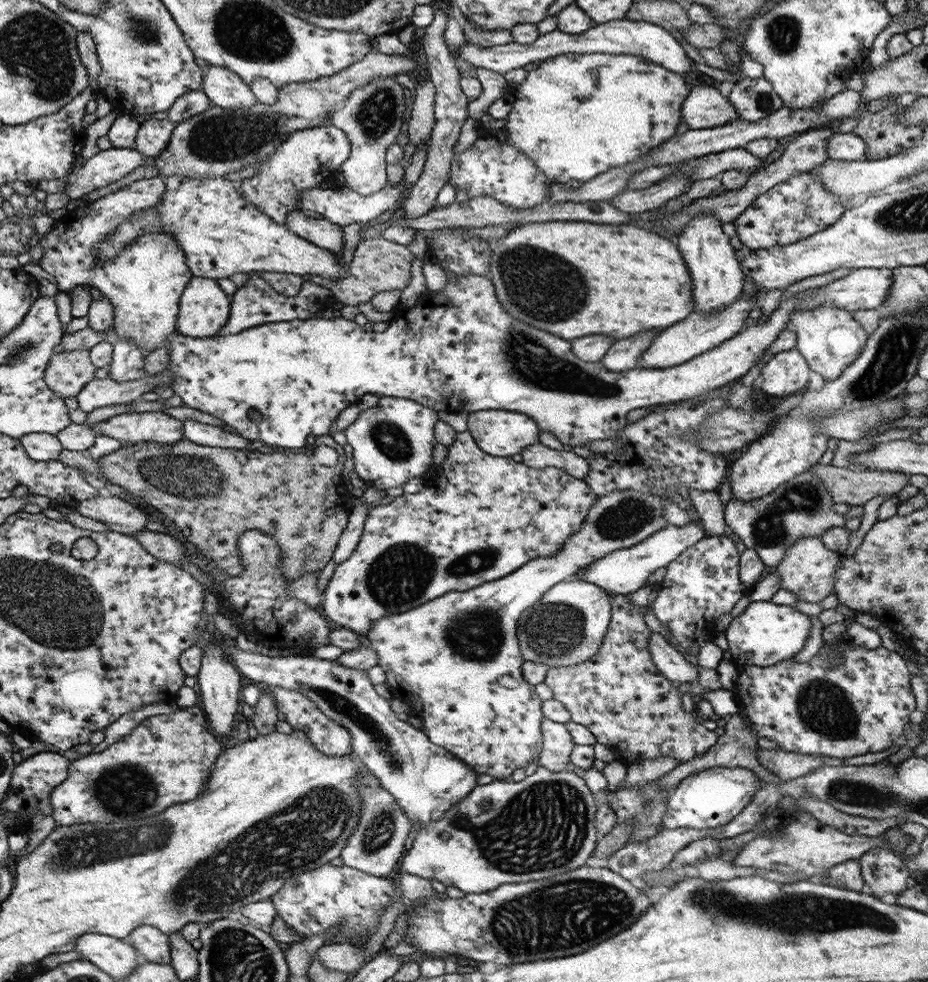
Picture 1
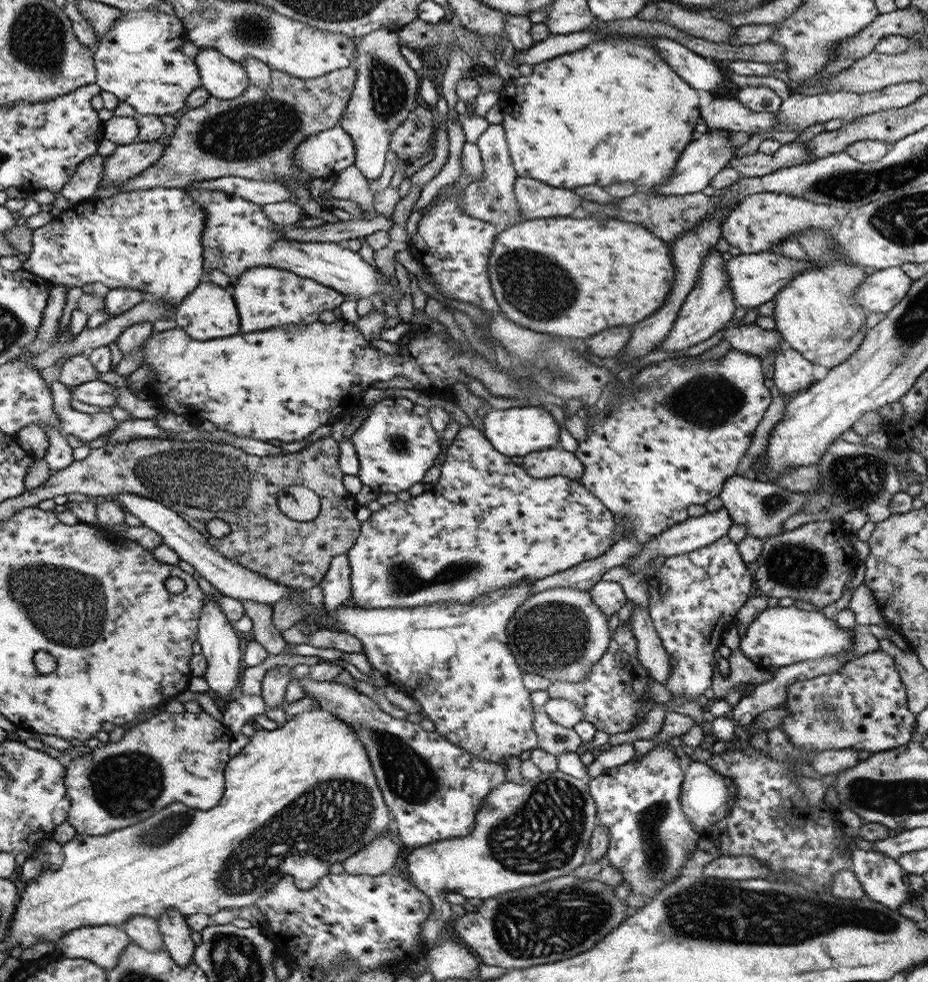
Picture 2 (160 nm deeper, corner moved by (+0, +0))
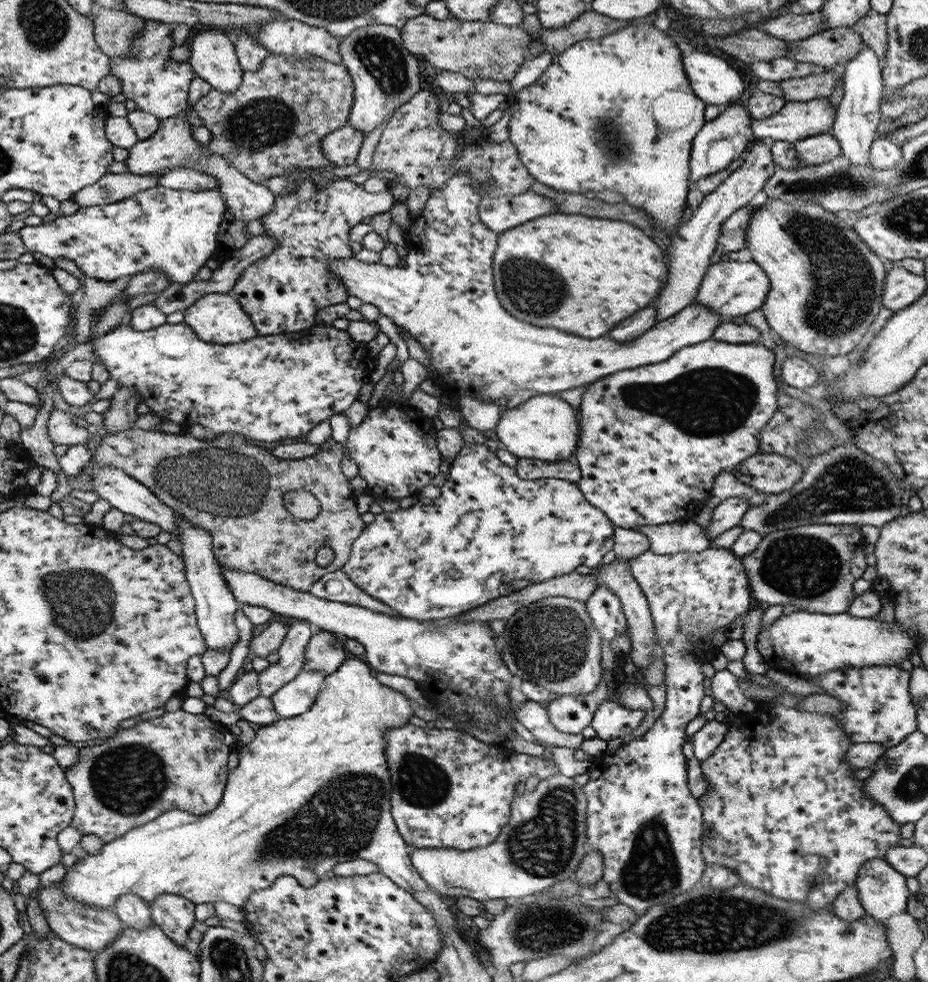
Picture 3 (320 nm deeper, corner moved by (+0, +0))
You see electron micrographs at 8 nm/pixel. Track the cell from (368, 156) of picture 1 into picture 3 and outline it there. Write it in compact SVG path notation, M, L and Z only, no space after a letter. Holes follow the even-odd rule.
M386 24L370 25L357 28L352 34L344 37L339 44L342 50L341 64L347 67L347 71L354 81L355 96L348 126L360 129L365 136L382 125L384 128L386 118L392 116L398 107L406 104L412 96L418 94L420 90L420 76L418 76L418 62L410 54L408 48L403 44L403 38L400 38L400 30L395 26Z

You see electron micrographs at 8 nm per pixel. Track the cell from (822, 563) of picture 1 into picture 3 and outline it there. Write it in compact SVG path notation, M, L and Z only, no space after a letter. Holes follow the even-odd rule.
M808 524L788 530L777 530L764 536L754 552L739 557L748 577L752 596L766 604L792 604L811 613L846 613L855 599L852 586L866 570L866 542L861 525Z

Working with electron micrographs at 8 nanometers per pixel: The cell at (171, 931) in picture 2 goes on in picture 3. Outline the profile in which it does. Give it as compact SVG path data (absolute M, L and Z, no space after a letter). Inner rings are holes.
M168 893L151 903L151 918L173 941L188 946L188 930L194 926L194 903L186 897Z

